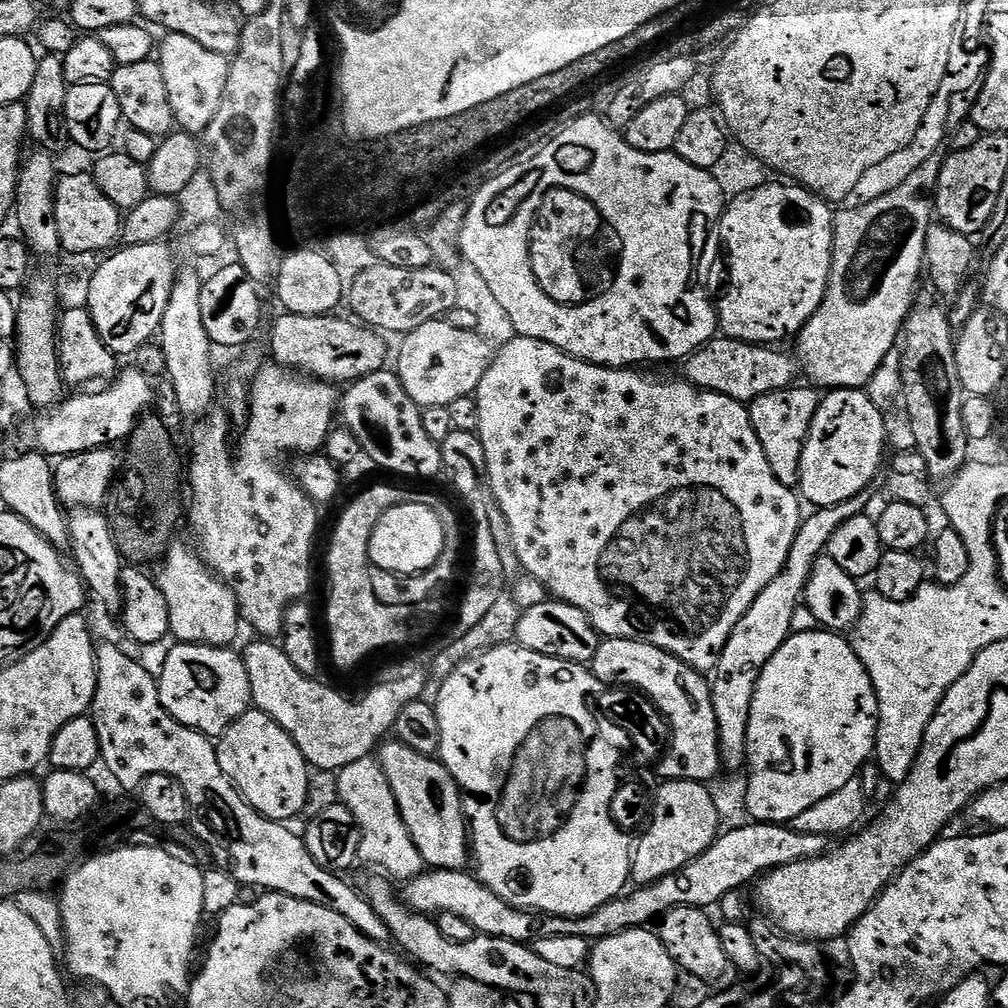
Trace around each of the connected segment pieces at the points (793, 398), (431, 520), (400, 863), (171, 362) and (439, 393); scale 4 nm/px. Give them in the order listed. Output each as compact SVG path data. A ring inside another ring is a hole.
M793 386L786 390L762 394L762 398L751 401L748 408L754 434L758 434L758 442L762 442L762 450L766 454L766 462L770 462L770 470L774 470L774 478L778 478L782 486L790 489L795 489L800 483L804 444L808 440L810 426L822 399L821 393L815 387L800 387Z
M399 504L382 518L378 518L378 526L374 526L374 534L370 538L369 561L381 572L398 572L401 576L415 576L417 572L425 572L430 566L440 561L444 553L444 527L440 521L439 511L428 504Z
M367 756L358 762L350 762L350 766L340 769L335 780L340 791L339 803L354 814L356 826L360 829L359 859L381 868L385 872L381 873L393 881L407 882L424 873L424 859L418 854L418 846L414 846L414 838L410 838L410 830L406 830L406 822L402 822L394 790L390 790L390 782L386 782L379 759Z
M184 263L177 269L176 282L171 288L163 325L158 333L158 344L163 348L166 360L167 379L172 379L176 391L176 404L184 416L200 418L209 411L212 398L218 394L216 376L212 373L214 345L202 324L201 290L203 277L190 264Z
M441 318L418 326L418 330L407 333L401 339L404 341L400 344L400 357L396 360L394 371L402 382L406 394L410 394L410 398L420 409L423 410L430 406L448 408L454 402L458 402L458 398L466 398L475 393L486 370L492 365L494 355L494 348L491 348L480 336L482 335L479 331L471 332L466 329L458 329L448 324L447 319Z

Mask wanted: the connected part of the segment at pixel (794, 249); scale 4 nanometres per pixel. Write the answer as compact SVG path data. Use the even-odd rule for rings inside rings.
M765 182L759 188L750 190L746 194L735 197L725 207L724 216L718 225L718 235L720 237L720 255L718 257L720 272L720 297L715 297L716 315L718 317L718 328L729 340L741 340L747 344L763 344L765 346L779 345L779 340L795 337L806 326L806 322L822 306L822 298L828 289L828 279L832 269L832 222L834 212L829 201L819 197L815 192L809 192L803 186L797 186L792 182L780 182L784 184L771 184Z

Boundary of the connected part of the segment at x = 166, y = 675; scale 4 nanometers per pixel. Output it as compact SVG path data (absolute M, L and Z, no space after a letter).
M179 642L173 645L158 671L162 706L175 720L182 722L182 726L209 738L223 736L242 713L253 707L250 674L246 674L243 655L231 647Z

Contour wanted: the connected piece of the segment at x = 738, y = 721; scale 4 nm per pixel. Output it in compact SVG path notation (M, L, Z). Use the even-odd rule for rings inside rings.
M865 490L859 492L857 496L850 498L846 502L838 502L829 508L816 508L812 510L809 516L807 513L807 515L801 519L800 529L794 538L794 546L790 546L790 554L786 558L782 570L778 570L774 582L770 582L770 586L766 586L766 590L762 590L758 594L758 598L754 598L750 610L746 610L746 614L738 622L738 626L734 626L734 630L730 634L726 646L720 652L720 660L714 669L714 677L716 676L716 680L713 679L711 681L712 701L714 702L714 716L718 722L720 762L725 769L729 768L727 769L729 773L739 773L748 763L750 706L754 702L756 683L762 674L762 670L766 666L766 662L770 662L770 658L774 658L774 654L778 654L780 647L788 641L788 637L793 633L792 623L794 622L794 614L802 606L804 591L808 588L808 579L814 570L817 560L825 555L830 538L845 522L850 522L850 518L858 518L869 511L868 503L872 500L870 493L871 491Z

